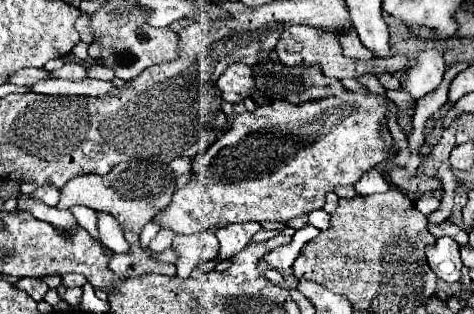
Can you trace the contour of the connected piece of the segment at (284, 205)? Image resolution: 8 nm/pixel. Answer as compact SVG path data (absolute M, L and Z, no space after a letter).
M346 92L342 96L330 96L300 106L280 100L258 106L254 112L244 112L232 122L230 130L220 140L192 162L190 182L174 192L170 206L162 210L156 220L162 228L172 228L180 234L196 234L212 230L220 222L288 222L310 210L322 208L326 192L332 192L342 184L354 184L362 172L374 168L388 156L386 144L378 138L378 128L380 120L390 110L398 114L396 106L380 96Z

